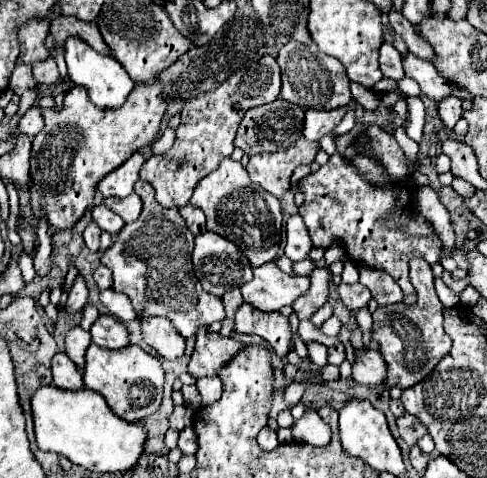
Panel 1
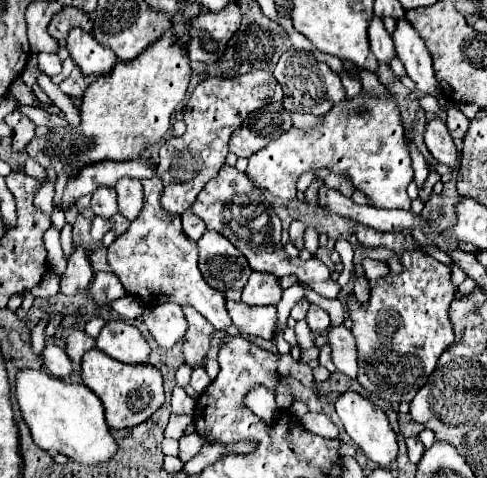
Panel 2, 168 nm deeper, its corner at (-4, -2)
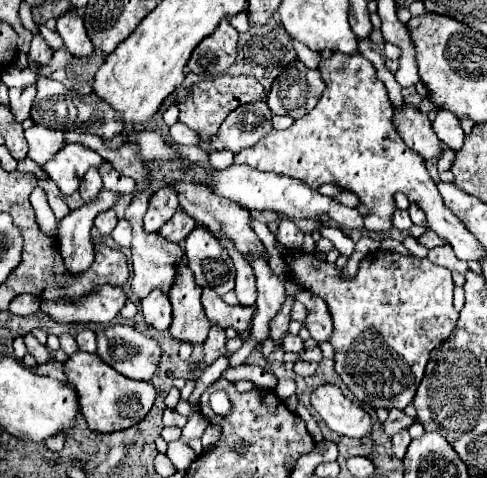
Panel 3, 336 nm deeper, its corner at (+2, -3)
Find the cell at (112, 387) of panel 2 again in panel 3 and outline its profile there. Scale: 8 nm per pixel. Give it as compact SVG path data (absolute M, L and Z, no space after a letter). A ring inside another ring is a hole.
M80 350L74 352L64 364L64 374L68 376L68 384L74 386L78 394L80 414L84 416L92 432L110 434L110 432L130 428L132 424L138 424L150 412L156 398L156 390L150 382L136 382L124 378L114 368L104 364L96 354L88 354Z

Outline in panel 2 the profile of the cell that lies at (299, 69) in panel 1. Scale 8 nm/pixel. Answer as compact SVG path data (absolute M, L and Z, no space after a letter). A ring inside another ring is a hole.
M290 47L284 51L274 67L274 77L284 89L284 109L292 113L312 113L312 115L326 115L332 107L336 107L342 99L346 99L346 89L338 73L334 73L326 63L316 61L312 51L294 49Z

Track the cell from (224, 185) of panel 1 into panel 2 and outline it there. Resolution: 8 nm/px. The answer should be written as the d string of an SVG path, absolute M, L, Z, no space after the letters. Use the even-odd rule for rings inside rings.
M224 165L220 169L220 173L210 179L204 189L200 191L200 195L196 197L194 205L192 205L192 213L198 215L208 229L222 233L226 239L230 239L230 243L242 251L242 255L248 259L248 265L252 271L262 271L262 273L272 273L276 277L284 277L284 275L298 275L298 279L306 285L310 285L318 295L322 297L338 297L338 293L342 291L342 287L332 281L330 271L326 269L326 265L320 259L310 259L310 261L302 261L302 259L290 259L284 251L284 245L280 243L280 233L282 233L282 223L280 217L276 215L272 203L266 201L266 197L262 195L262 191L244 175L240 173L236 167ZM266 215L266 221L262 225L262 229L252 227L252 221Z

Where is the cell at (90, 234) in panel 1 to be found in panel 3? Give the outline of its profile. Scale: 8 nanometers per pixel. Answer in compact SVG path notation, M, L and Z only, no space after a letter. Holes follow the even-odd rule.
M106 210L106 212L98 214L96 220L94 220L94 226L98 228L98 232L102 236L108 236L114 230L114 226L116 226L116 212L114 210Z

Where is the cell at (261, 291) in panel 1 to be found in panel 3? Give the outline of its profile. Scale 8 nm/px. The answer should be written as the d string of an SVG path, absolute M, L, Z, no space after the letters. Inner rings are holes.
M216 234L216 240L228 250L228 254L232 256L232 262L236 264L236 286L234 286L234 292L238 296L238 302L242 306L254 306L254 302L256 302L256 278L254 278L254 272L252 272L250 264L244 260L244 256L240 256L236 252L236 248L232 248L232 244L228 244L226 236Z

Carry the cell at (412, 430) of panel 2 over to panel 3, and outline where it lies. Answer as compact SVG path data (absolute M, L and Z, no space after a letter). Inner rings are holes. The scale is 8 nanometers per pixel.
M388 410L388 418L384 422L384 432L388 436L394 436L402 428L408 428L412 422L414 420L410 416L406 416L406 412L402 412L402 410Z

